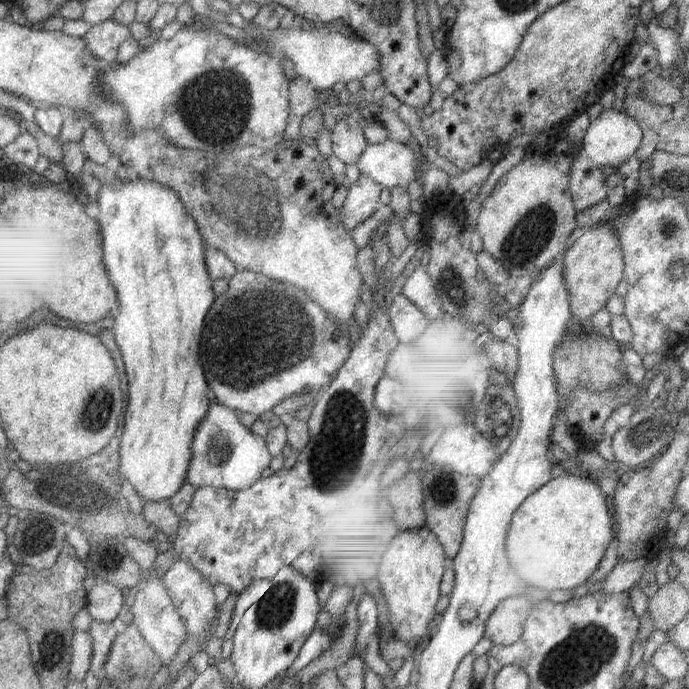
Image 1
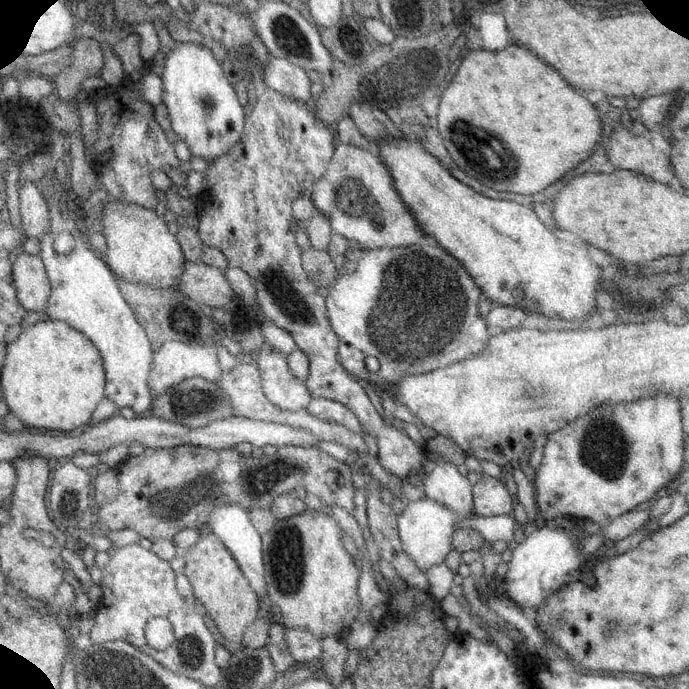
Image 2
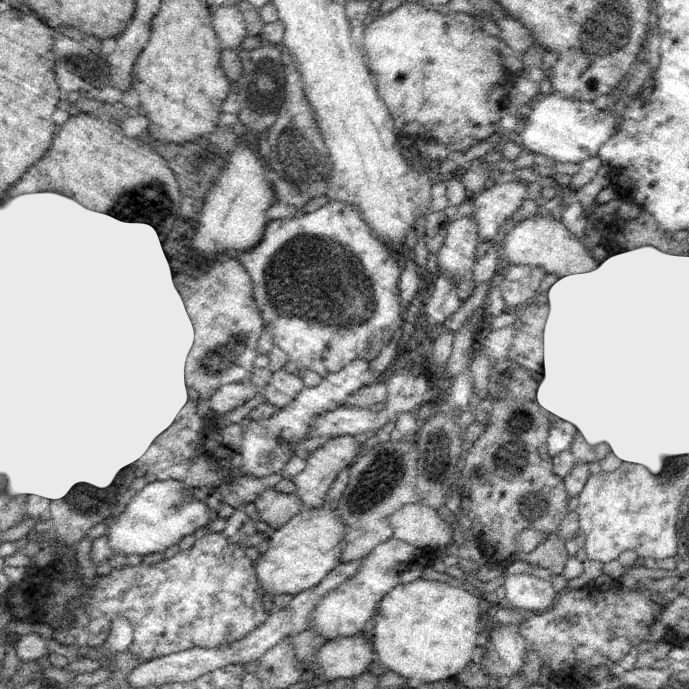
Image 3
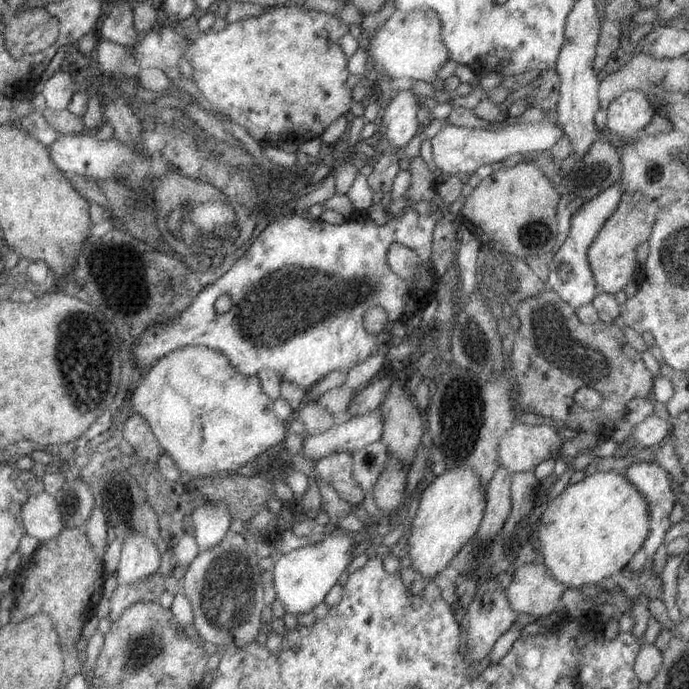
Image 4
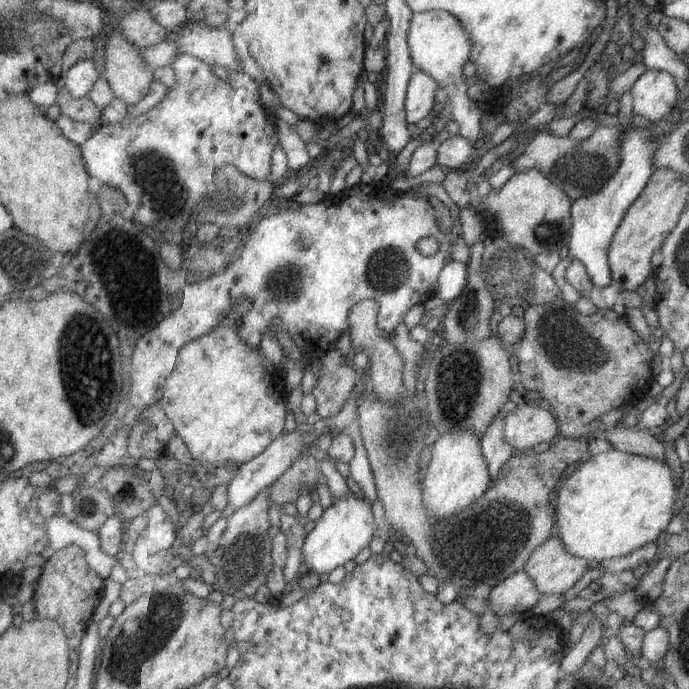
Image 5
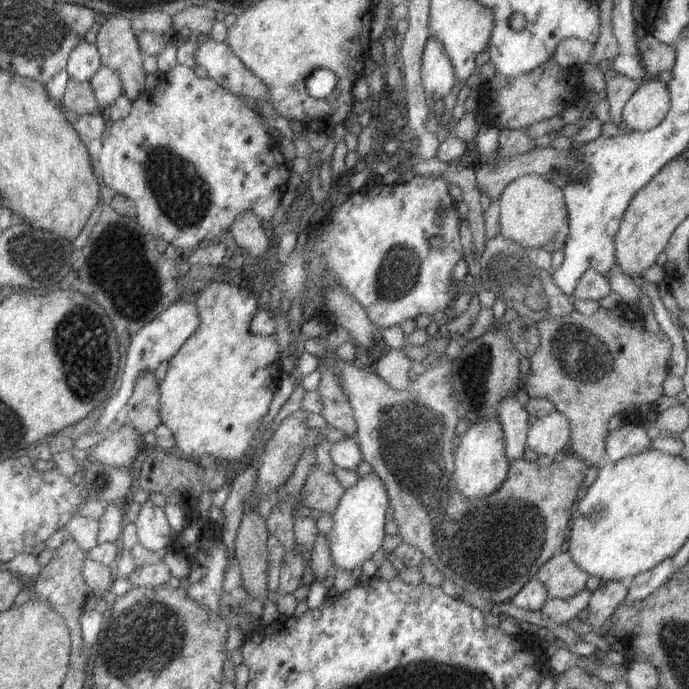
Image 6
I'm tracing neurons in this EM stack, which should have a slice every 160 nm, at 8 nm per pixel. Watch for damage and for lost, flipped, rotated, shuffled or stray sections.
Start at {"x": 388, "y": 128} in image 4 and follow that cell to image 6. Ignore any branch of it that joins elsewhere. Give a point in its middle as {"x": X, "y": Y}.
{"x": 438, "y": 77}

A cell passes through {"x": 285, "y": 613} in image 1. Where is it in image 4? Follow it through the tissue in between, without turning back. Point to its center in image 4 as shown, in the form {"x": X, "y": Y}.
{"x": 302, "y": 577}

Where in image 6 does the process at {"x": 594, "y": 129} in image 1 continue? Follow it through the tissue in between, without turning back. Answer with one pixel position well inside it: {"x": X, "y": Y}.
{"x": 644, "y": 110}

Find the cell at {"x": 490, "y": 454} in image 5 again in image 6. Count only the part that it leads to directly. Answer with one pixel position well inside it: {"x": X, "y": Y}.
{"x": 513, "y": 419}

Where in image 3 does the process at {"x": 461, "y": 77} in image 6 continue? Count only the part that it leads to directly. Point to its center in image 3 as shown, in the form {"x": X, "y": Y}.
{"x": 568, "y": 131}

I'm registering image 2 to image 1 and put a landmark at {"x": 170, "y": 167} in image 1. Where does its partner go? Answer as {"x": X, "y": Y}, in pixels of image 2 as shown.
{"x": 597, "y": 358}

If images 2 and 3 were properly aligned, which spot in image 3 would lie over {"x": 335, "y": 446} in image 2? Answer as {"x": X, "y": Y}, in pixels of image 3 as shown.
{"x": 458, "y": 341}

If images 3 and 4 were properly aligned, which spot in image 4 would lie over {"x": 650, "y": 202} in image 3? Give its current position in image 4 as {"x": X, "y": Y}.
{"x": 504, "y": 56}

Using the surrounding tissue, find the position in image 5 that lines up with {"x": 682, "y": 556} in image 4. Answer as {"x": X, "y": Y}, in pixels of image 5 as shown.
{"x": 686, "y": 535}

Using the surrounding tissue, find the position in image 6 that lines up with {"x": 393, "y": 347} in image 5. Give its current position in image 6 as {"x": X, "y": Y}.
{"x": 392, "y": 359}

